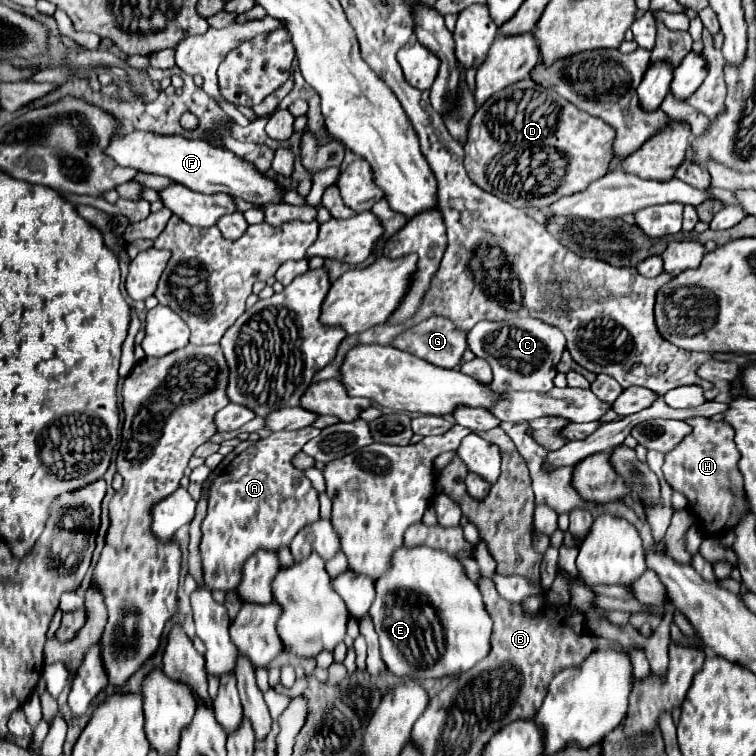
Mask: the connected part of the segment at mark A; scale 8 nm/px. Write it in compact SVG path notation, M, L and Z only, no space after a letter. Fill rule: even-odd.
M314 426L270 434L240 452L214 480L200 540L204 584L208 590L234 590L244 562L254 552L288 546L300 528L320 518L318 492L304 472L292 466L294 454L318 434L320 430Z

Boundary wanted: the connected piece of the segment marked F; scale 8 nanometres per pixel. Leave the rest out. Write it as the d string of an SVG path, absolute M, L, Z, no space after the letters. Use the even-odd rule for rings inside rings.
M130 132L130 134L114 134L106 154L124 168L134 168L144 174L158 174L166 176L172 182L178 182L194 192L216 194L224 192L230 196L240 196L252 204L266 204L266 202L280 202L284 188L266 178L264 174L256 172L250 162L234 156L224 148L216 148L204 140L188 140L184 136L162 136L154 132Z

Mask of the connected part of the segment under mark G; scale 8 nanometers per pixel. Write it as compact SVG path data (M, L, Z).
M434 316L430 320L424 320L408 330L404 330L402 334L398 334L394 340L392 340L392 346L398 348L398 350L404 350L404 352L410 352L430 364L436 364L440 368L458 368L460 362L462 362L462 354L464 350L468 348L466 344L466 332L454 328L454 322L446 320L444 316Z

